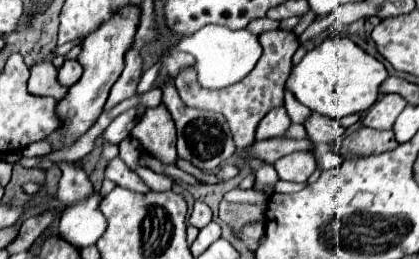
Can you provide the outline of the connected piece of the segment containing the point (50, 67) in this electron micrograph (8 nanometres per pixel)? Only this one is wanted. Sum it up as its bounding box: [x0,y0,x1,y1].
[29,61,67,101]

